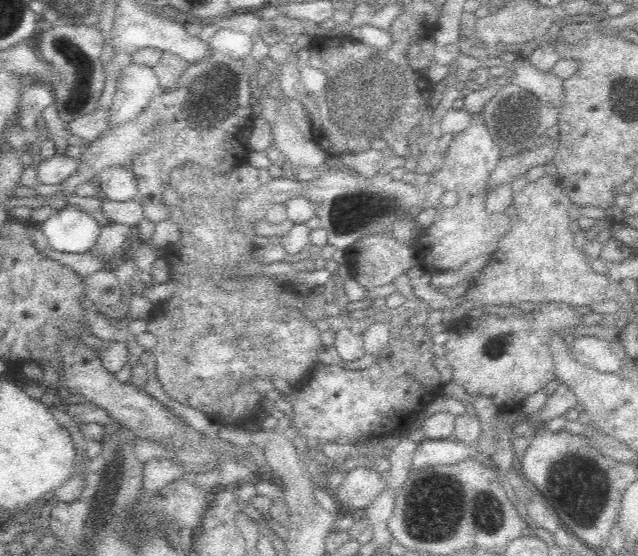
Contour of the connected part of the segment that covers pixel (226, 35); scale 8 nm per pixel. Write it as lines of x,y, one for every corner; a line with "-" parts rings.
218,29
208,42
210,47
218,53
225,54
235,60
250,61
250,52
255,38
255,36
249,36
240,31

